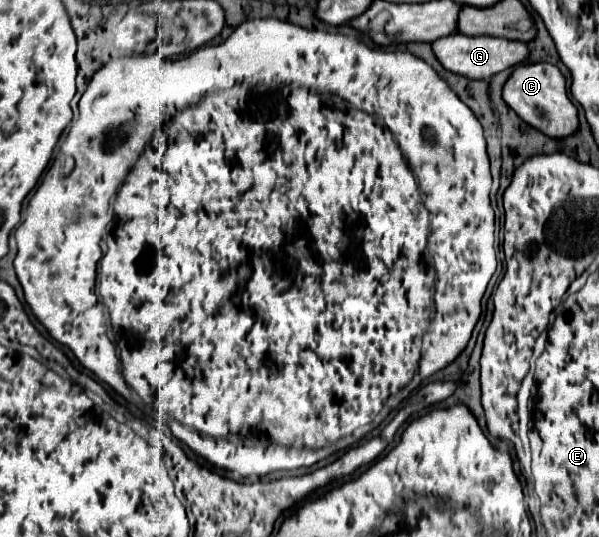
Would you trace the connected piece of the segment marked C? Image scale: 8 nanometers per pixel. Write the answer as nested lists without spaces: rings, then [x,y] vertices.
[[[525,62],[513,70],[503,86],[503,100],[533,128],[541,130],[551,138],[563,138],[577,130],[579,118],[577,108],[567,96],[567,82],[557,66],[549,62]]]

